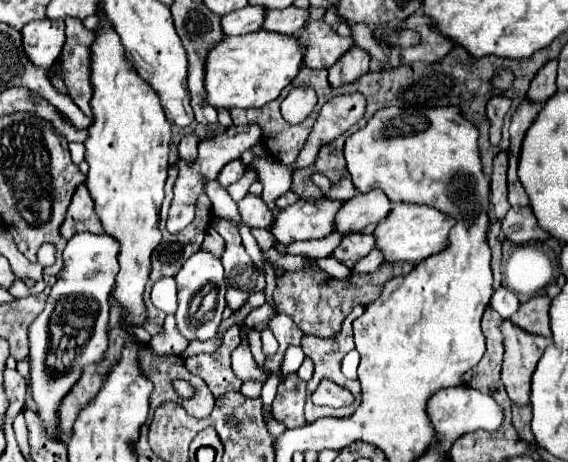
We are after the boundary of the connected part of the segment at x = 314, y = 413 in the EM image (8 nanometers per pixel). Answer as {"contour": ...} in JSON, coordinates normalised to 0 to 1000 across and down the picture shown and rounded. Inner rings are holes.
{"contour":[[[539,870],[539,909],[553,913],[567,900],[616,900],[627,887],[627,879],[616,883],[574,883],[574,879],[553,879],[549,870]]]}

